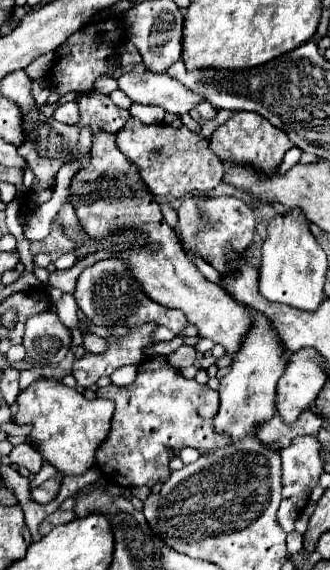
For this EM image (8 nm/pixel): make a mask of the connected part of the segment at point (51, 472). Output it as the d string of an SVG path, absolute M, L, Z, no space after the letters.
M43 459L43 467L41 467L41 471L35 475L35 479L31 481L31 487L41 485L43 481L47 481L47 479L51 479L51 477L55 477L55 475L57 475L57 469L55 469L53 465L49 465L49 463Z

